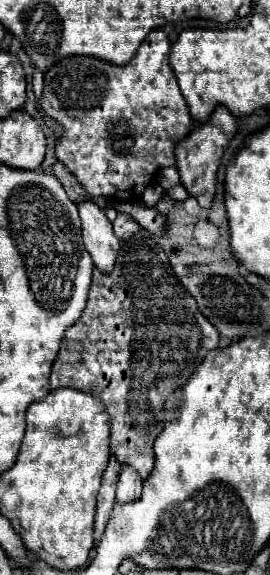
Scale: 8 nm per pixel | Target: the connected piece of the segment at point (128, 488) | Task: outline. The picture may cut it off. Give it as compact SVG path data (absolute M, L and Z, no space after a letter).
M121 465L119 483L117 483L117 501L119 503L135 501L141 495L141 487L143 487L143 481L137 475L137 471L129 465Z

